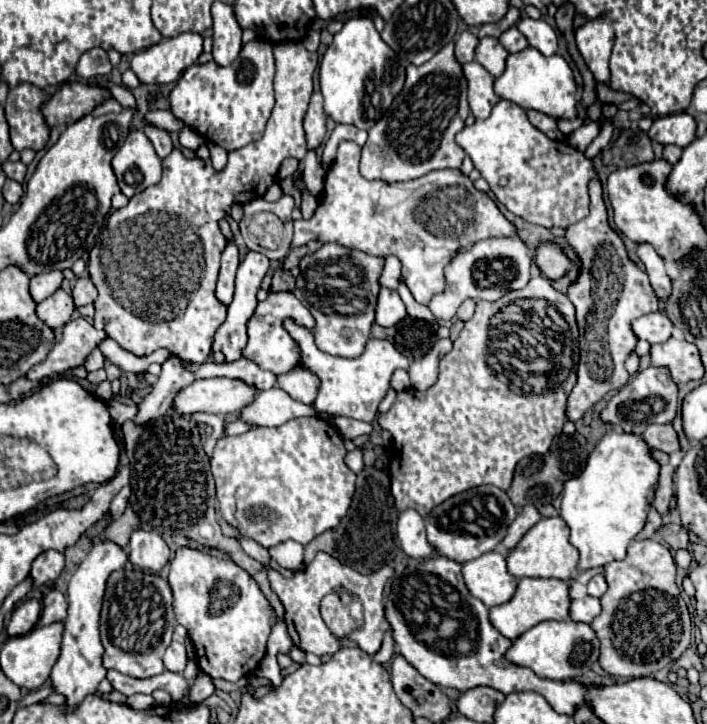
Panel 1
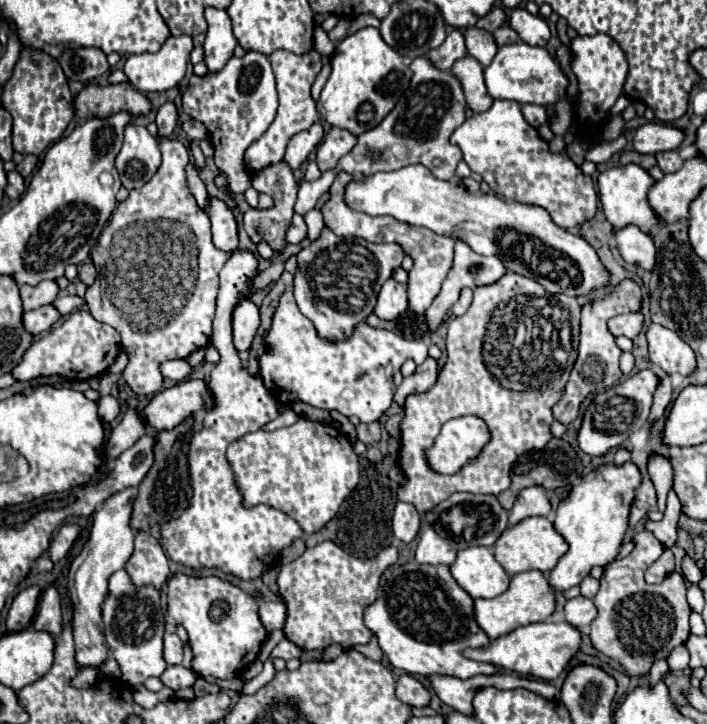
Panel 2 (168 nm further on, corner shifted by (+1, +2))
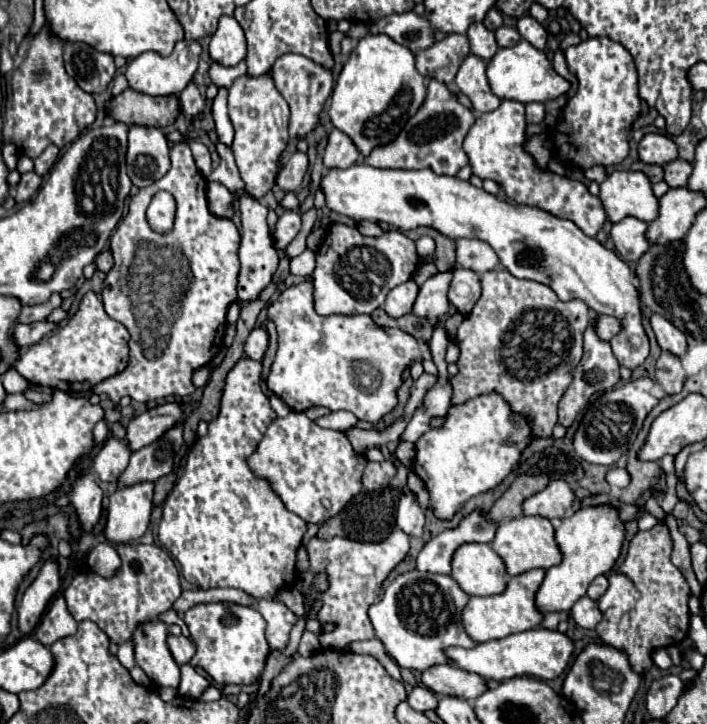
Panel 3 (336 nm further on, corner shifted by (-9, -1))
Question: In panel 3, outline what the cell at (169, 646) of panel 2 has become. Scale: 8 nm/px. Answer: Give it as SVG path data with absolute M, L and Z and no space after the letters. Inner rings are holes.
M169 635L167 637L167 643L169 643L169 649L173 653L173 659L177 665L183 665L183 663L189 663L191 657L195 655L195 645L185 639L183 635L181 637L175 637L175 635Z

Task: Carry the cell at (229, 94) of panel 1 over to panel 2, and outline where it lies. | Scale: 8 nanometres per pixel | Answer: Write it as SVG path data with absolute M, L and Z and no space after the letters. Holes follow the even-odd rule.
M247 52L243 58L231 58L221 72L209 72L205 78L191 76L189 88L183 94L183 112L207 126L211 134L209 140L215 148L217 168L227 176L229 190L243 194L251 186L253 178L243 154L249 144L267 132L277 114L275 76L267 56L259 52Z

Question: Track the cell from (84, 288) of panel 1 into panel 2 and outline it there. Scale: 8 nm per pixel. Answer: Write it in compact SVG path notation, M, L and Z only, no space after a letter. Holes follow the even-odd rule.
M87 260L87 262L83 262L83 264L79 266L79 278L81 278L83 284L91 286L93 280L95 280L95 276L97 276L97 270L95 270L95 266L93 266L91 260Z

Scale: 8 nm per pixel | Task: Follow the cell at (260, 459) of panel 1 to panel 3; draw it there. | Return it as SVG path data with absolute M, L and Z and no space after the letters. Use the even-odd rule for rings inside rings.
M291 411L283 419L275 419L265 431L257 449L247 459L249 469L265 479L283 505L307 523L321 525L337 515L353 495L361 491L361 475L367 459L351 447L341 431L321 429L305 413Z

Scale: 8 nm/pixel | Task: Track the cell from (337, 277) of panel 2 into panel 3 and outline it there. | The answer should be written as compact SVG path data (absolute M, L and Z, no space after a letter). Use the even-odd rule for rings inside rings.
M331 223L325 229L323 245L317 251L317 265L313 271L313 299L315 311L323 317L329 315L371 315L385 303L385 295L403 281L409 281L413 271L419 265L419 257L415 251L415 243L407 239L401 231L385 231L381 237L365 237L355 227Z

